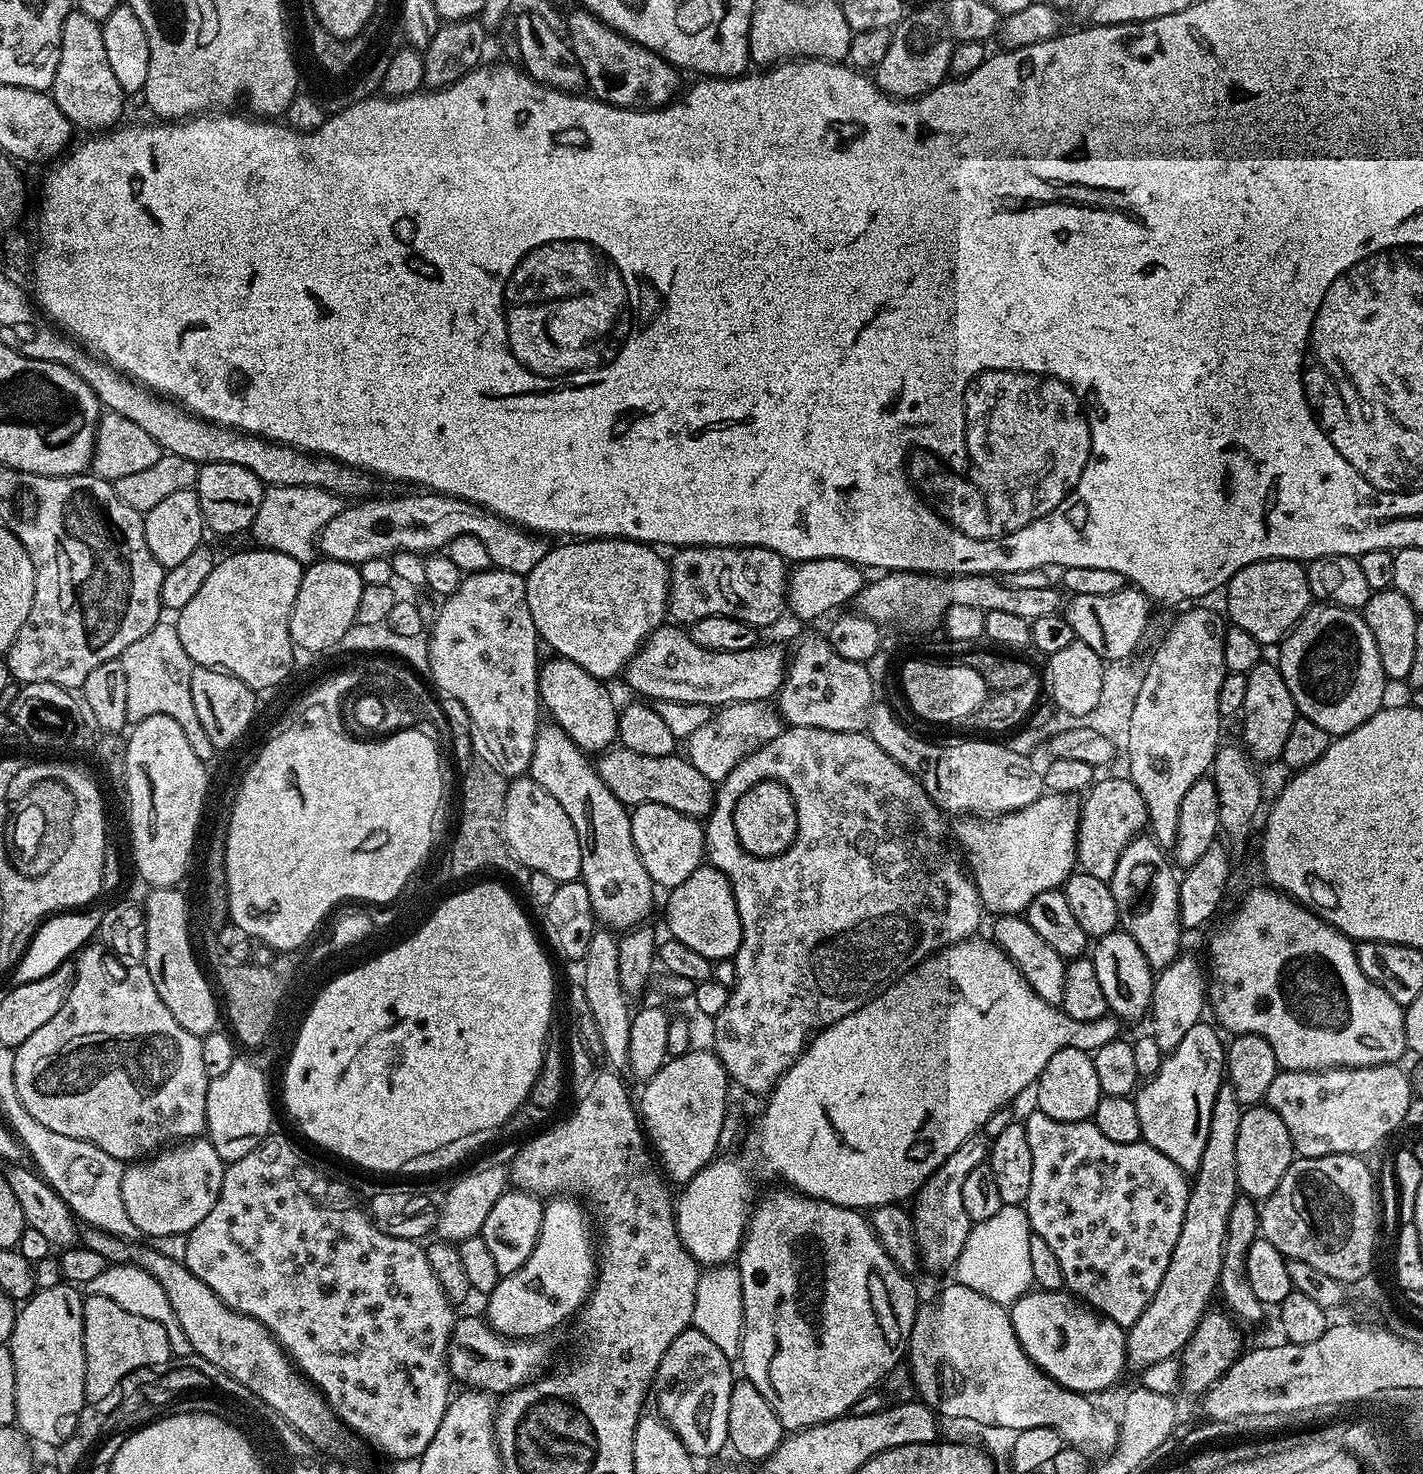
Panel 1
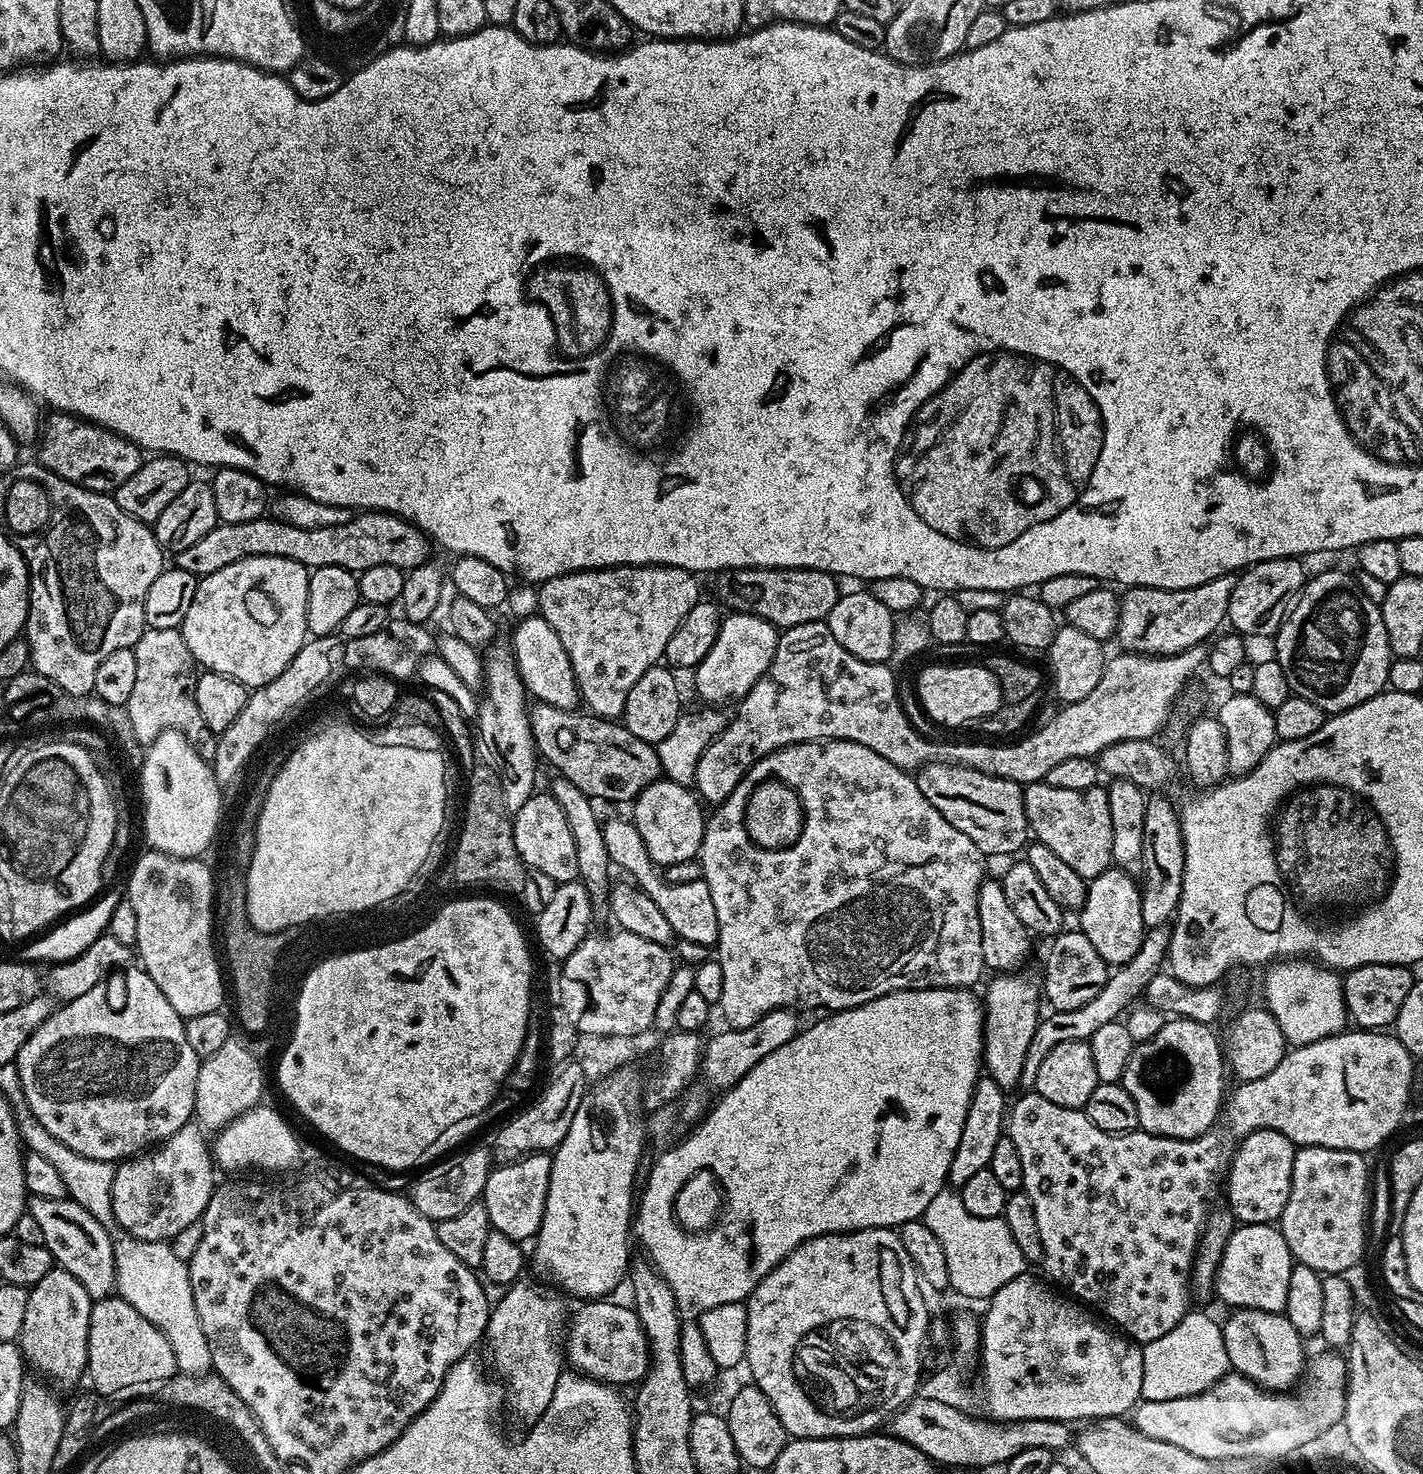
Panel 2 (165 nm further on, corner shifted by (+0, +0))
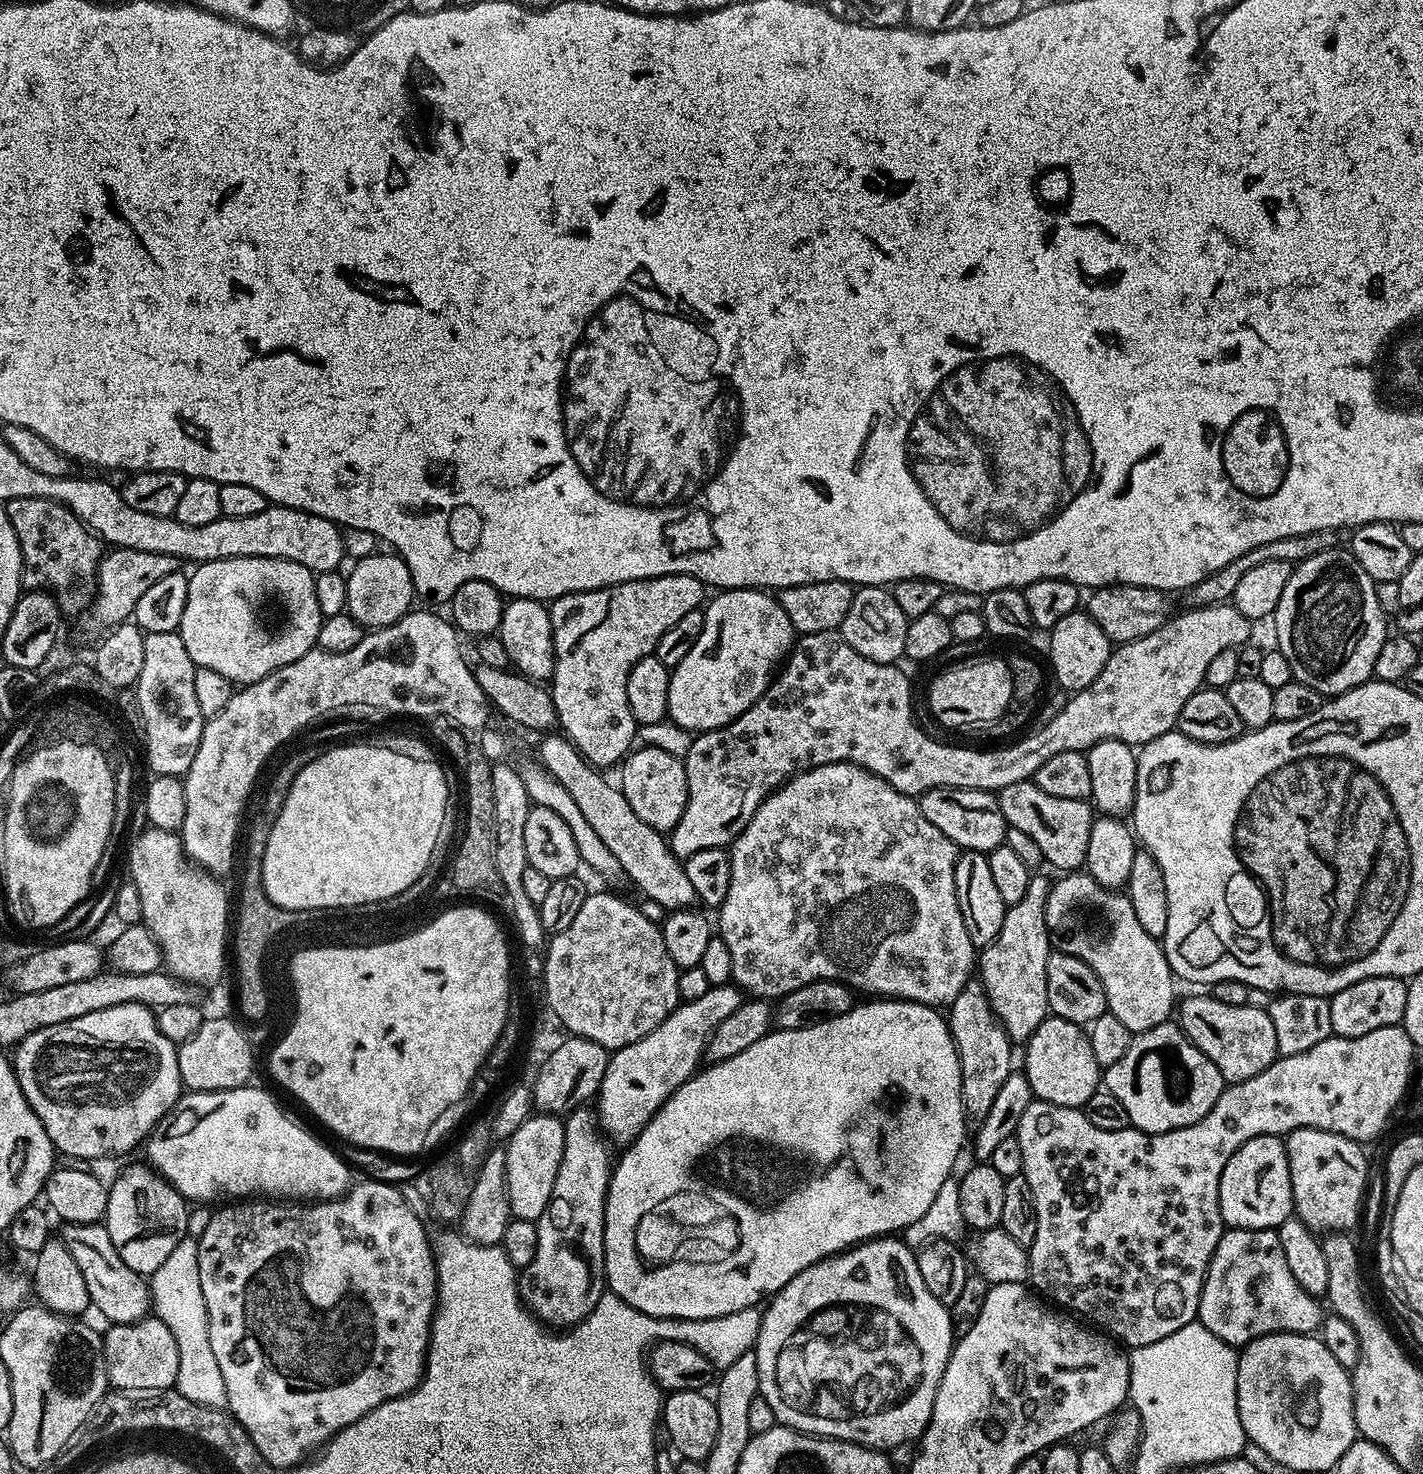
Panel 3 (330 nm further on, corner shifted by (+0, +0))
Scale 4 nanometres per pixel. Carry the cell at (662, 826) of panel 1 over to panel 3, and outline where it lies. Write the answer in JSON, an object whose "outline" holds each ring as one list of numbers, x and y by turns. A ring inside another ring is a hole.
{"outline":[[640,746,624,757,620,770,618,787,626,802,630,802,630,810,634,810,634,814,638,814,638,818,656,832,671,833,672,828,678,826,678,818,682,818,682,810,686,810,688,801,683,759,666,754,666,750]]}

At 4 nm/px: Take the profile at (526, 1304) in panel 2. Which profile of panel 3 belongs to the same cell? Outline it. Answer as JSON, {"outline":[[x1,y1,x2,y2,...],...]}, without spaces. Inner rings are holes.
{"outline":[[581,1106,568,1113,564,1120,562,1166,558,1166,550,1202,536,1221,538,1250,534,1262,518,1276,524,1305,537,1320,556,1330,567,1330,586,1319,606,1291,604,1197,614,1167,607,1143,595,1107]]}

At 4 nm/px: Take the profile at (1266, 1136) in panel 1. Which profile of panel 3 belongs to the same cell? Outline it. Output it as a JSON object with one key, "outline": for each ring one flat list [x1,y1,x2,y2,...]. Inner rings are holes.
{"outline":[[1279,1136,1250,1138,1226,1162,1220,1179,1220,1213,1225,1225,1233,1228,1279,1229,1293,1215,1292,1183,1287,1143]]}

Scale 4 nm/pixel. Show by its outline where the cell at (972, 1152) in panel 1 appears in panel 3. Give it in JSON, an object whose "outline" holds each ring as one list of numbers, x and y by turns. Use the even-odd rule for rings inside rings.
{"outline":[[970,979,966,982,966,986,962,986,962,994,954,998,954,1002,947,1009,946,1019,960,1059,962,1106,965,1117,972,1119,973,1116,973,1121,982,1121,986,1118,986,1114,990,1114,990,1105,998,1095,1002,1082,1006,1082,1008,1075,1014,1071,1012,1064,1014,1042,1000,1025,999,1018,990,1006,990,998,979,979]]}

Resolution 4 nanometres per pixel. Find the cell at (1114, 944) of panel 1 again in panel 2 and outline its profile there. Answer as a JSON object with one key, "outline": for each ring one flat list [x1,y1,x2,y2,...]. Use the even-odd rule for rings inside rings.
{"outline":[[1115,866,1108,868,1098,878,1087,881,1085,900,1079,909,1079,931,1090,938,1090,943,1109,966,1119,966,1130,962,1134,954,1138,954,1138,946,1142,946,1145,934,1142,922,1142,906,1140,905,1140,885,1137,879,1128,872]]}

